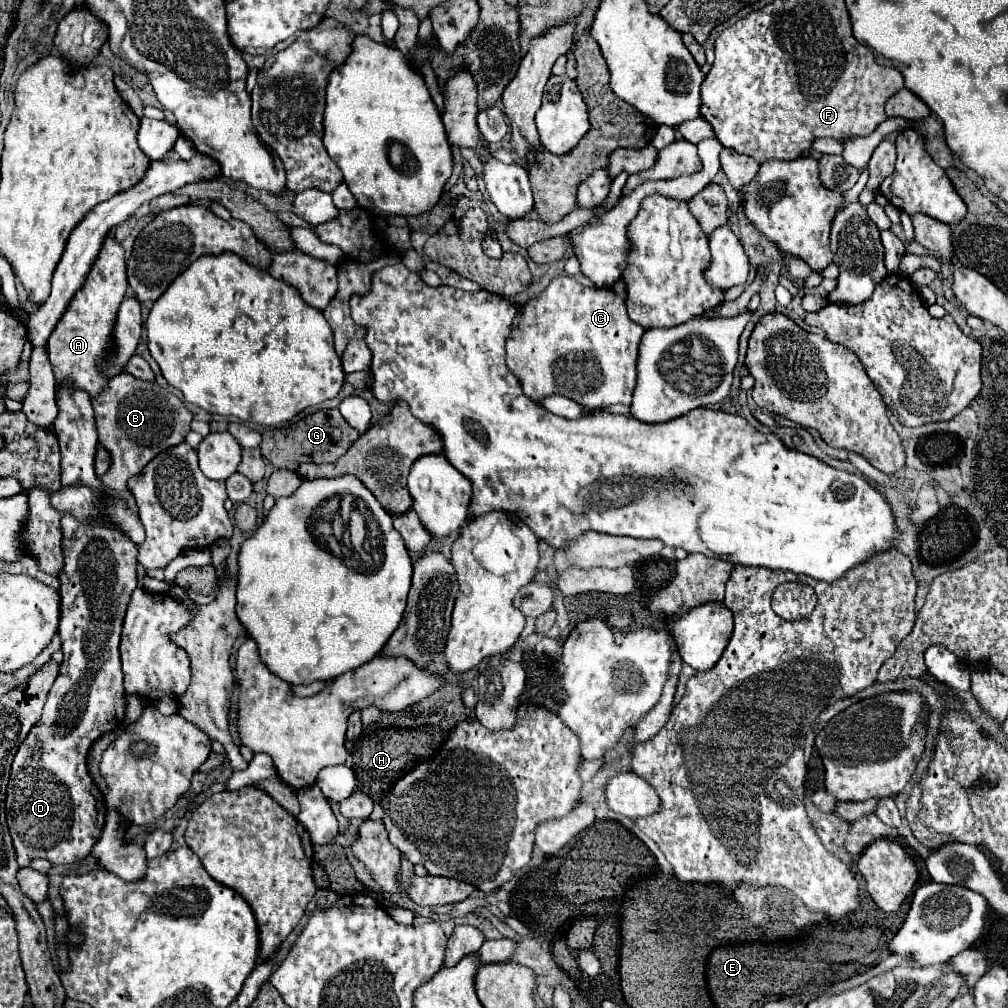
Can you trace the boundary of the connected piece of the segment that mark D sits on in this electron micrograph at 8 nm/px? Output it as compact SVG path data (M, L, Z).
M64 514L60 522L64 530L64 570L60 572L62 618L58 634L62 640L64 662L60 664L60 674L48 694L42 718L30 730L14 756L6 796L8 828L20 866L28 866L34 858L46 858L52 864L72 864L90 854L104 828L106 804L88 772L86 752L96 738L114 730L126 718L126 692L122 686L124 676L120 670L118 646L128 598L138 586L138 546L120 528L106 520L92 520L84 524L72 514Z

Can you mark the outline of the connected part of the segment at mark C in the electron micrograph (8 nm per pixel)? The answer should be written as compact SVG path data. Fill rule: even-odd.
M556 276L540 294L532 296L514 318L514 330L506 342L506 366L518 378L524 394L542 402L546 396L564 394L580 402L588 410L598 410L610 404L630 404L636 386L636 358L640 338L646 328L628 320L624 298L612 290L594 290L576 282L572 276ZM584 376L590 382L574 382L572 378Z

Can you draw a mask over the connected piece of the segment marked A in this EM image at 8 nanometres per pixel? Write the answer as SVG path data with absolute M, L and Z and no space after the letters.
M108 236L96 262L92 264L92 270L88 272L84 286L72 298L68 310L56 324L46 344L58 384L68 382L74 388L86 390L88 396L96 396L100 390L108 386L110 378L102 372L100 362L112 356L112 342L110 342L112 326L116 326L116 310L120 308L120 302L126 296L126 288L128 282L126 282L124 250L112 236Z

